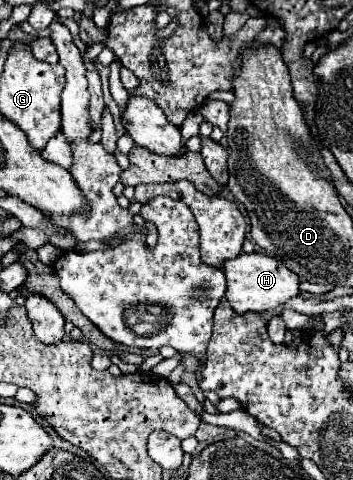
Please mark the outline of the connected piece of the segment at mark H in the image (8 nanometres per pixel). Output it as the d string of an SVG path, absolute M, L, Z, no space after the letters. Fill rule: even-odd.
M242 252L240 256L224 262L224 274L228 280L226 298L236 312L274 310L300 292L298 276L292 270L288 270L284 264L280 264L276 258L260 252L252 252L252 254Z

